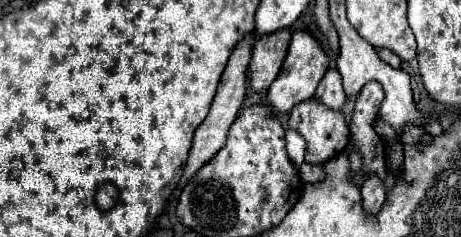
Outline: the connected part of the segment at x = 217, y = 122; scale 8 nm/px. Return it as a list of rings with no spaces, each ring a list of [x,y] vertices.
[[[247,35],[243,39],[243,43],[239,43],[235,49],[233,49],[233,55],[225,67],[225,73],[221,75],[221,81],[219,81],[219,87],[217,87],[217,93],[215,93],[215,99],[211,103],[211,111],[209,115],[205,117],[205,121],[197,127],[195,131],[195,139],[193,139],[193,145],[189,149],[189,157],[187,157],[187,163],[183,167],[183,175],[179,179],[179,185],[175,191],[181,191],[189,179],[193,177],[193,173],[197,173],[205,163],[209,163],[209,159],[215,155],[215,151],[219,151],[223,145],[225,145],[225,139],[227,139],[227,131],[229,127],[233,125],[233,121],[237,119],[239,115],[239,109],[241,109],[241,103],[243,103],[243,97],[245,97],[245,79],[247,79],[247,65],[249,65],[249,51],[251,51],[251,45],[253,45],[253,35]]]

